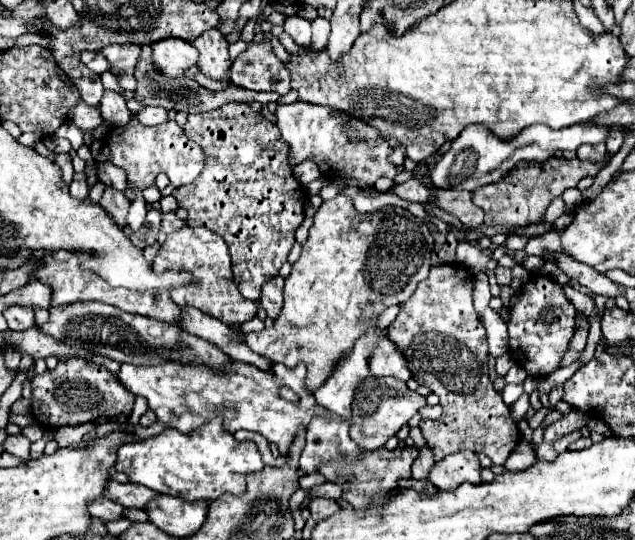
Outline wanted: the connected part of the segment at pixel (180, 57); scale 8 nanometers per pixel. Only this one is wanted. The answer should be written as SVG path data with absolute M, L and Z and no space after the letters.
M166 38L152 44L154 64L170 78L186 76L186 70L198 64L198 50L180 38Z

